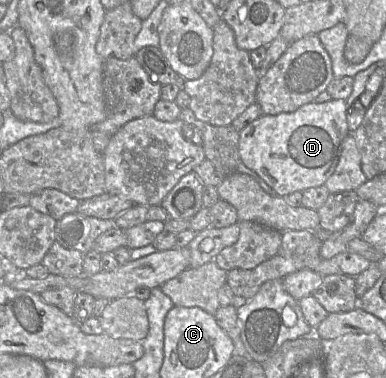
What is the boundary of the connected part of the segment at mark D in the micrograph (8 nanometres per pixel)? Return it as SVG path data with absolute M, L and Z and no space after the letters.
M345 100L310 102L294 112L261 115L246 125L239 132L239 156L278 196L285 197L324 185L335 171L342 142L349 133Z

